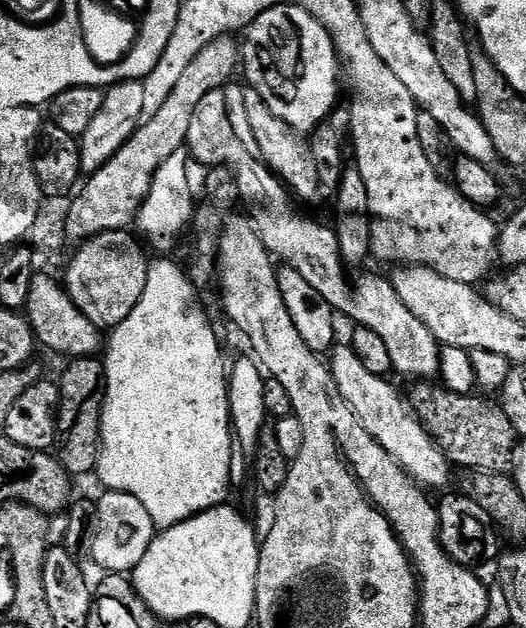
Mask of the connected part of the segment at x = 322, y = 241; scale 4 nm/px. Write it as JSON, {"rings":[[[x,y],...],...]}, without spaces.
{"rings":[[[223,90],[210,92],[198,104],[198,109],[190,120],[190,132],[188,133],[186,147],[189,155],[195,161],[197,158],[204,165],[204,168],[227,166],[234,171],[239,197],[243,201],[244,198],[248,201],[248,206],[252,209],[250,221],[256,227],[258,236],[269,254],[272,255],[273,259],[279,260],[294,272],[298,272],[298,276],[302,276],[302,280],[306,280],[306,284],[310,284],[310,288],[314,288],[314,292],[318,292],[318,296],[322,296],[322,300],[326,300],[326,304],[330,304],[333,310],[339,312],[343,317],[345,314],[346,317],[353,318],[357,327],[374,332],[386,344],[392,361],[392,370],[396,374],[398,372],[404,378],[416,378],[412,380],[432,380],[428,378],[435,379],[437,377],[440,368],[441,347],[431,334],[430,329],[426,328],[404,306],[387,277],[379,278],[376,274],[364,274],[357,280],[356,286],[351,286],[348,283],[348,278],[344,275],[346,267],[340,255],[335,229],[331,225],[319,226],[318,223],[311,222],[310,219],[302,218],[296,214],[295,208],[288,200],[288,198],[290,199],[289,191],[275,177],[270,176],[269,171],[257,159],[249,158],[242,148],[242,144],[238,144],[238,136],[234,136],[234,127],[230,125],[230,115],[226,113],[226,96]]]}

